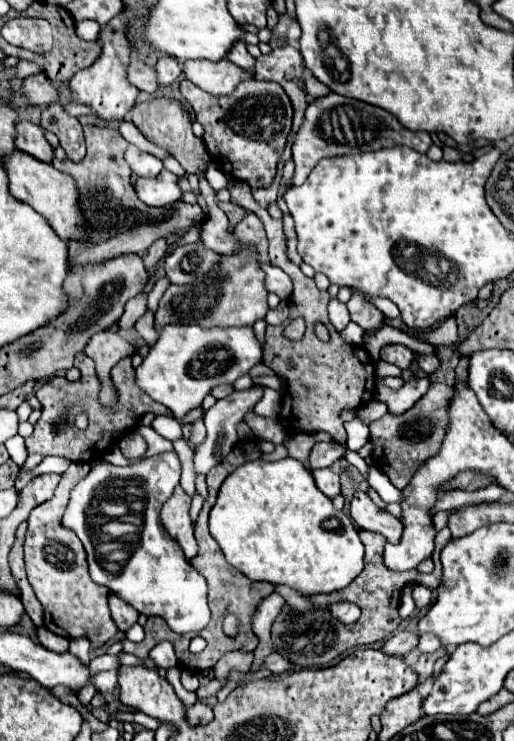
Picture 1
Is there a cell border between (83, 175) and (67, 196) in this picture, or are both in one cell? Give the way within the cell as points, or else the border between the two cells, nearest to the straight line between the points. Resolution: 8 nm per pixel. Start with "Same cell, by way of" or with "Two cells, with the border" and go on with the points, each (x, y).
Two cells, with the border (51, 163), (59, 172), (67, 173), (73, 177), (78, 192), (78, 205), (85, 219), (86, 238), (80, 240), (70, 239), (67, 241)

